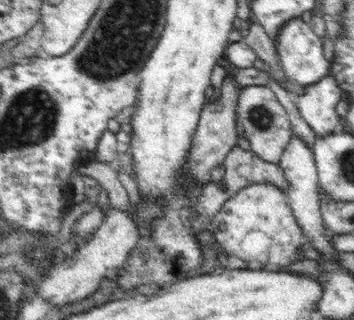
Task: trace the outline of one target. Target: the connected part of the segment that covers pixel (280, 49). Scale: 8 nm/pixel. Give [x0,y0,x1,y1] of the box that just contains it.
[275,17,330,87]

